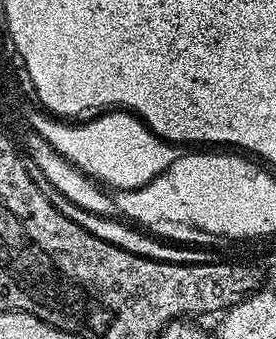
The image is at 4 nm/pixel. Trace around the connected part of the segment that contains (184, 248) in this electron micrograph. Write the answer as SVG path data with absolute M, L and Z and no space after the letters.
M31 158L25 160L25 169L27 175L31 177L31 182L35 182L35 186L39 186L39 190L43 190L43 194L47 198L47 202L51 202L51 206L55 206L55 210L59 210L59 214L63 214L67 218L71 218L71 222L75 222L79 226L83 226L83 230L87 230L91 234L95 234L99 238L103 238L107 242L111 242L115 246L119 246L123 250L127 250L131 254L139 254L146 256L152 260L162 260L163 262L171 262L172 264L207 264L210 263L210 249L205 246L198 246L188 242L168 242L164 244L161 240L156 240L153 236L144 236L140 232L142 229L137 226L130 226L128 223L122 222L120 219L112 220L109 214L92 212L83 206L79 206L75 202L71 202L71 198L67 198L67 194L63 194L55 186L55 182L51 182L48 171L40 163L36 164Z

